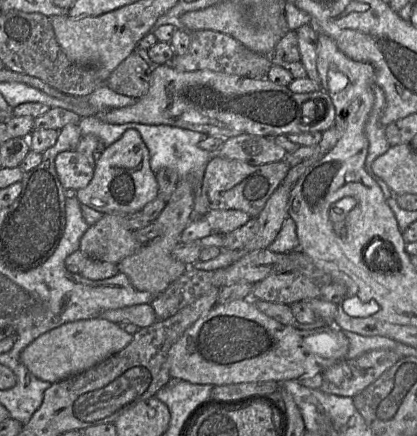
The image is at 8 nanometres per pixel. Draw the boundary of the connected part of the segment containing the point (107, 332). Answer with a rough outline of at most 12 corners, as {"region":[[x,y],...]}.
{"region":[[101,317],[66,323],[29,344],[21,363],[56,383],[133,339]]}

